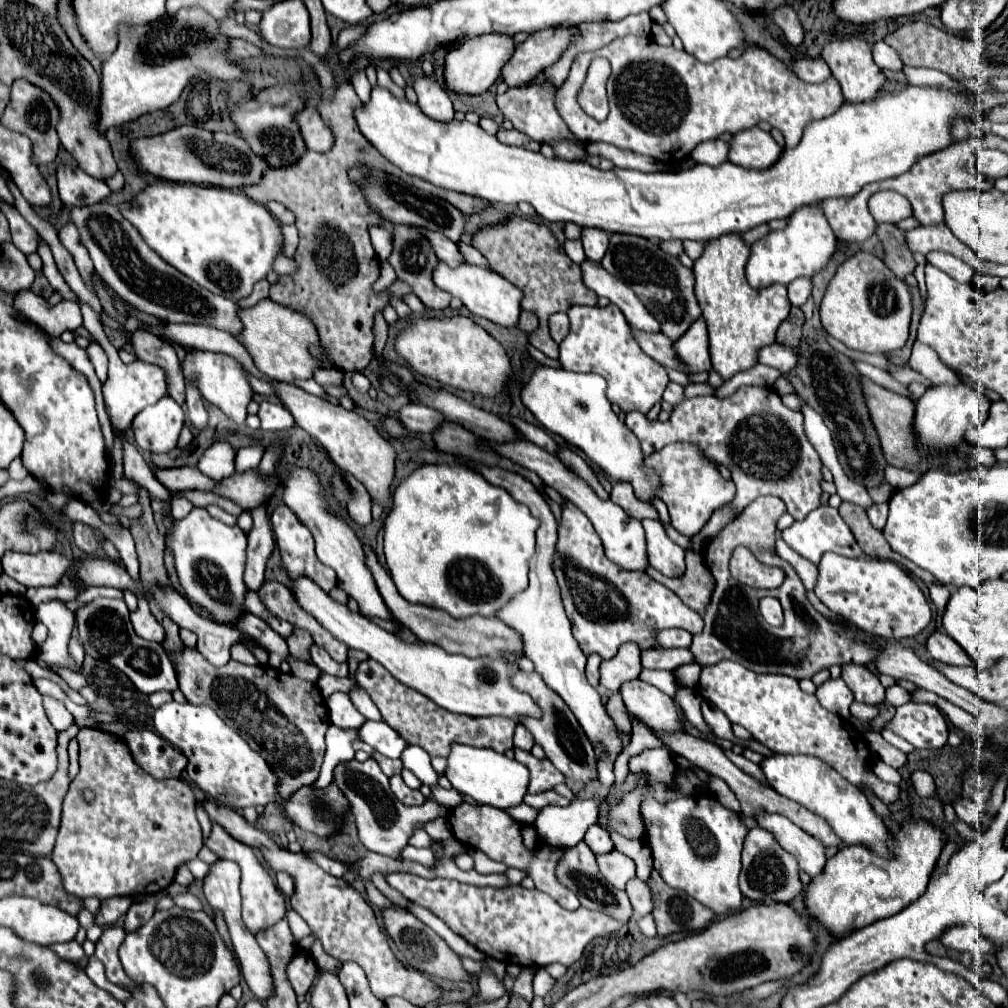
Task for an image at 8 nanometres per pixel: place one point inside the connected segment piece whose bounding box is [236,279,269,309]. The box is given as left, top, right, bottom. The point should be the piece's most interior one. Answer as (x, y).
(261, 289)

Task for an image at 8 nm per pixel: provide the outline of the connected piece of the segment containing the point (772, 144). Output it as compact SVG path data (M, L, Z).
M758 127L736 133L730 147L730 163L756 171L770 169L784 151L768 131L762 131Z

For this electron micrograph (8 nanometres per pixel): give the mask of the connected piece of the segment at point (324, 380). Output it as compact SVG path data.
M318 369L314 372L313 379L320 385L340 385L343 383L344 374L337 369Z

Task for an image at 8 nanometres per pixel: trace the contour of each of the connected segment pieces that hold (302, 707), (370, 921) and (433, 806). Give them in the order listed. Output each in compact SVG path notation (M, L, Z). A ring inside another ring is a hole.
M186 649L180 655L176 673L188 703L212 707L228 727L266 759L280 779L278 795L282 799L318 779L330 719L324 697L314 681L282 673L270 665L244 665L232 659L222 669L216 669L196 649Z
M202 801L202 807L208 813L210 821L218 823L228 835L250 847L258 847L264 855L266 865L270 865L276 871L288 871L296 879L296 895L290 899L292 909L304 917L304 921L310 925L312 933L320 939L324 951L330 957L342 963L354 961L366 971L370 989L376 997L380 997L382 1001L388 997L402 997L414 1005L428 1005L442 995L442 987L438 987L430 977L418 973L416 969L406 967L394 957L388 945L386 929L380 927L374 909L362 895L358 895L358 891L350 883L328 873L324 875L324 871L318 865L304 859L302 853L290 853L286 849L280 849L266 833L248 825L244 817L238 815L234 809L218 805L214 801Z
M354 759L348 763L342 763L334 769L334 779L336 779L336 785L344 791L346 799L350 801L352 813L356 817L360 841L366 845L366 849L380 855L388 855L392 859L398 859L400 849L408 843L410 835L414 835L416 829L424 829L426 823L434 821L436 817L448 815L448 809L440 805L436 799L428 799L420 807L408 807L400 803L390 791L388 777L382 773L380 765L374 759L368 759L364 763L358 763Z

